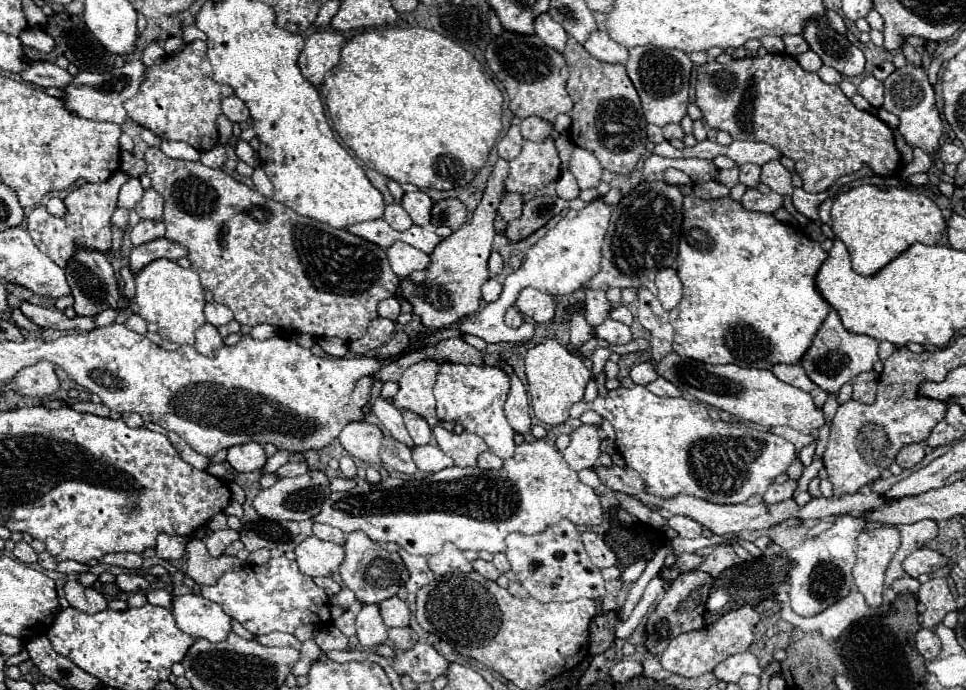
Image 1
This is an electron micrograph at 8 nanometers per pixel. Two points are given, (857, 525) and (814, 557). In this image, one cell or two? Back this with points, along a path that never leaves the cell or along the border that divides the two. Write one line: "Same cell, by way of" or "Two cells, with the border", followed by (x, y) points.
Same cell, by way of (834, 543), (815, 552)

